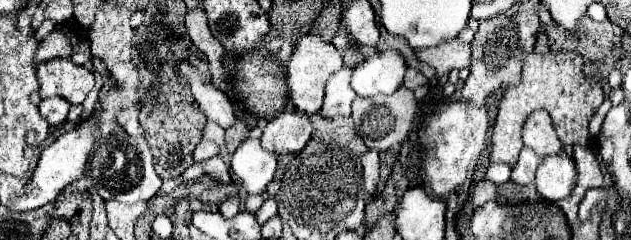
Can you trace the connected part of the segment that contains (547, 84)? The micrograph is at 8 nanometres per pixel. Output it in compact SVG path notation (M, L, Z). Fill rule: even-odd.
M550 51L544 55L530 53L524 57L520 85L510 87L500 101L498 117L492 129L492 151L490 151L492 163L514 165L518 161L518 153L524 147L522 125L528 119L528 115L538 109L550 111L558 137L564 145L586 145L588 143L590 139L588 123L592 115L596 113L596 109L602 105L604 91L600 83L598 85L588 83L582 67L584 67L584 59L570 51L560 51L560 53Z

